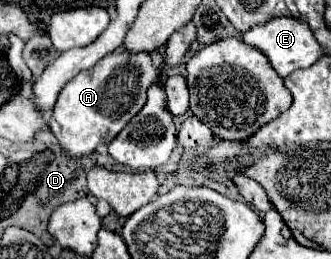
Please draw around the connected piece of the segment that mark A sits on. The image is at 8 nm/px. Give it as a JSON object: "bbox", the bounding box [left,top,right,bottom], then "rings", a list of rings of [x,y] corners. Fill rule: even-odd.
{"bbox":[49,51,161,157],"rings":[[[115,51],[97,61],[97,65],[89,71],[73,77],[61,89],[53,107],[49,129],[55,133],[69,157],[91,155],[99,145],[107,145],[117,135],[117,131],[121,131],[131,121],[131,117],[141,111],[149,85],[159,83],[159,79],[161,73],[153,65],[149,53]]]}

